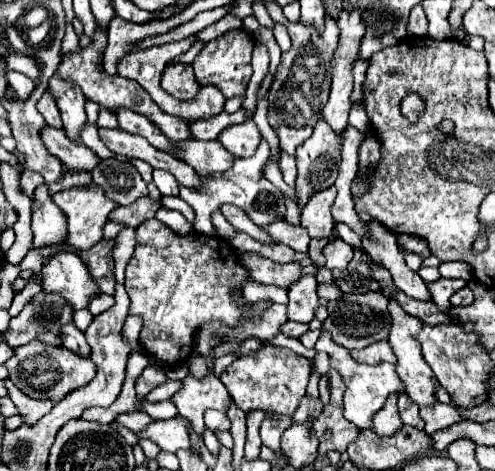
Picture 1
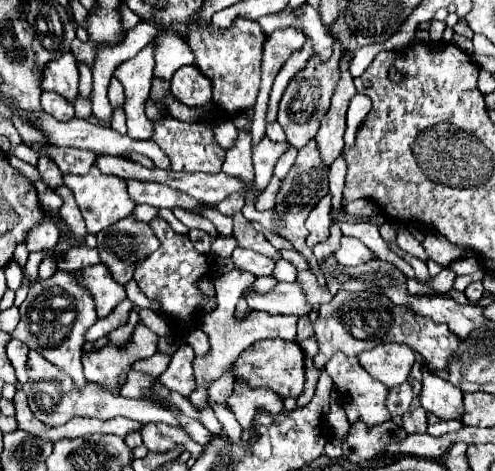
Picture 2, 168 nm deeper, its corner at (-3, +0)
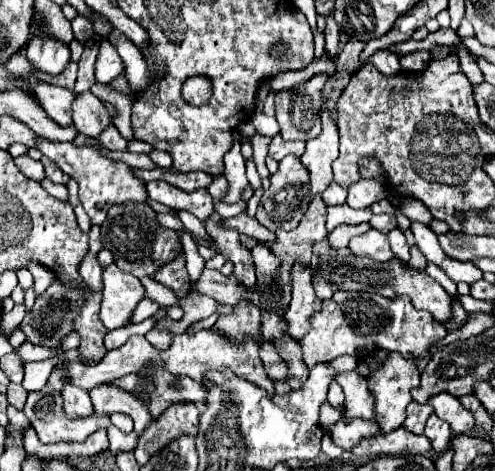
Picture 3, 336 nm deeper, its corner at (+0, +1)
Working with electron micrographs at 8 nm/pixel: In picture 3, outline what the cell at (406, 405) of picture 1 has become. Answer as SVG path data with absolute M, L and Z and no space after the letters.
M412 401L408 407L406 407L406 421L404 421L404 429L408 429L410 433L422 433L424 431L424 423L428 419L428 415L432 415L432 407L430 405L420 405L416 401Z

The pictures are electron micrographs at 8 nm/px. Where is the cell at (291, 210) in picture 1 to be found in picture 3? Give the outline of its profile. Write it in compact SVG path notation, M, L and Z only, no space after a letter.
M258 133L252 137L254 163L256 163L256 167L258 167L260 177L270 177L268 167L266 167L266 163L264 163L264 159L266 159L266 155L268 155L268 143L270 143L270 139L268 139L268 137L262 137L262 135L258 135Z

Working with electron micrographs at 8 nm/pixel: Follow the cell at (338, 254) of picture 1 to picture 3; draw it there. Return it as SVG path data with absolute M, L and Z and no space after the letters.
M370 229L364 235L352 237L348 243L348 249L354 255L366 255L366 257L372 257L374 261L388 261L394 257L394 253L390 251L388 237L376 229Z

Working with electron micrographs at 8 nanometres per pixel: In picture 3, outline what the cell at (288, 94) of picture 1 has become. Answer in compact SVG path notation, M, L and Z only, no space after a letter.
M320 73L300 87L276 93L276 119L284 139L308 141L320 133L320 107L326 79L328 75Z

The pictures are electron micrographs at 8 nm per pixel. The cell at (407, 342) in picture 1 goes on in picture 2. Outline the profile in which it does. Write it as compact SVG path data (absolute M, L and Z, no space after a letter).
M423 370L423 390L419 400L427 412L443 420L461 420L463 416L463 392L429 370Z

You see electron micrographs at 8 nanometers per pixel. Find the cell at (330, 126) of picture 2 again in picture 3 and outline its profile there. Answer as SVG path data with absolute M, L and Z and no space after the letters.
M322 107L322 133L306 143L306 151L302 155L302 163L310 171L312 195L324 193L332 183L332 161L338 155L338 131L332 121L332 113Z

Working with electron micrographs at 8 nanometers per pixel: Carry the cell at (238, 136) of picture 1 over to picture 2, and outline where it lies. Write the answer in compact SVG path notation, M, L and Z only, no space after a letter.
M263 138L261 144L253 148L253 164L255 164L255 192L265 190L273 176L275 162L289 150L287 142L271 142Z

